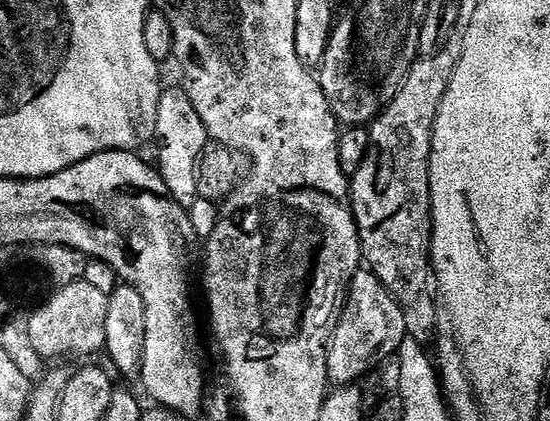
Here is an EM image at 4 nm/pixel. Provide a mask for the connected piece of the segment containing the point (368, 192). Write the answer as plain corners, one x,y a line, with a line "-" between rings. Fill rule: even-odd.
443,45
434,54
417,57
392,103
371,123
366,160
362,160
358,172
350,178
352,215
360,230
363,257
402,308
407,337
425,344
436,337
436,300
430,285
433,277
430,261
432,129
448,87
442,74
446,74
446,70
456,70
456,66
440,66
438,56
442,56
442,52
446,52

